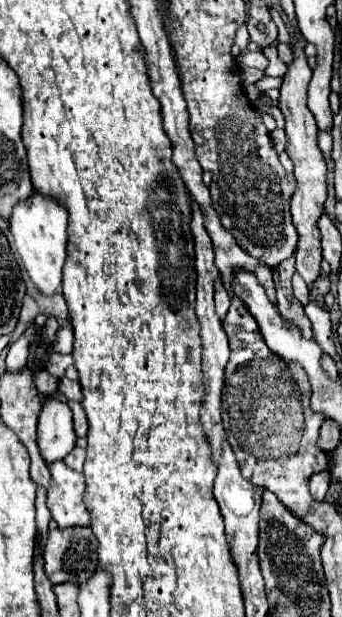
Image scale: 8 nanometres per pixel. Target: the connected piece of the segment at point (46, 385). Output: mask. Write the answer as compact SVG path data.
M45 369L37 371L33 375L33 381L35 381L39 393L49 393L49 395L53 395L57 391L57 385L59 385L59 379L55 379L53 375L49 375Z

